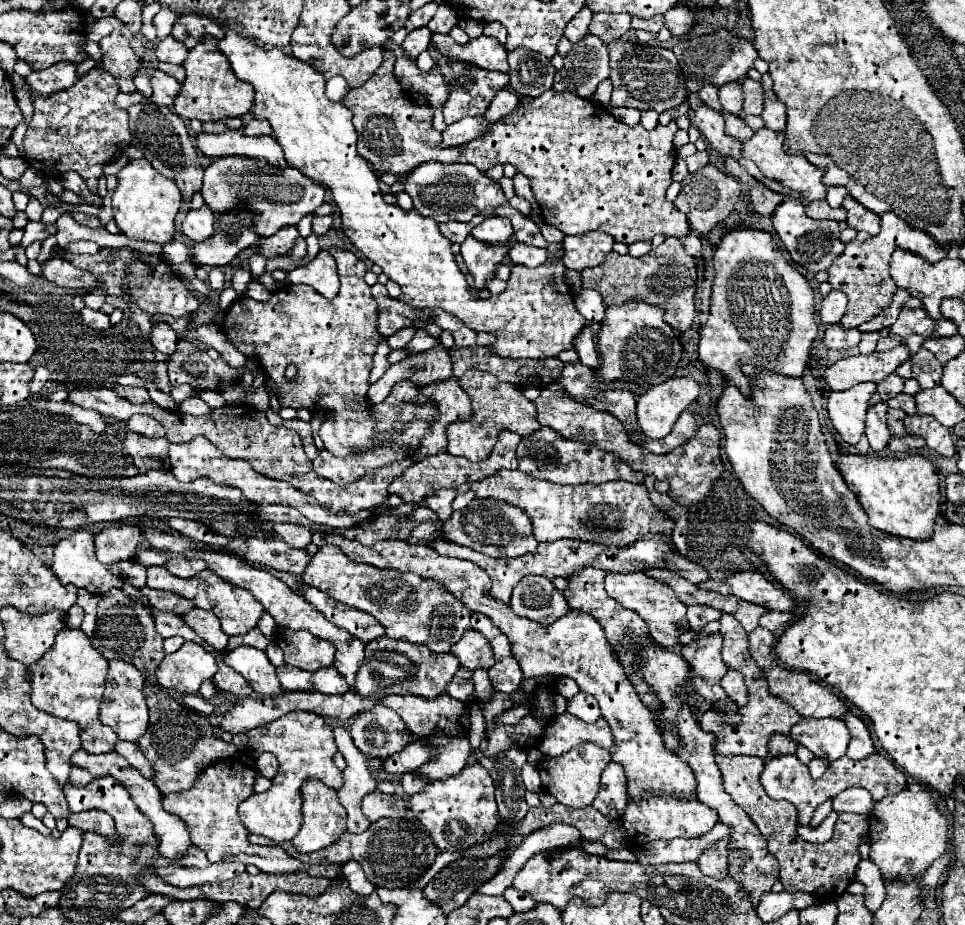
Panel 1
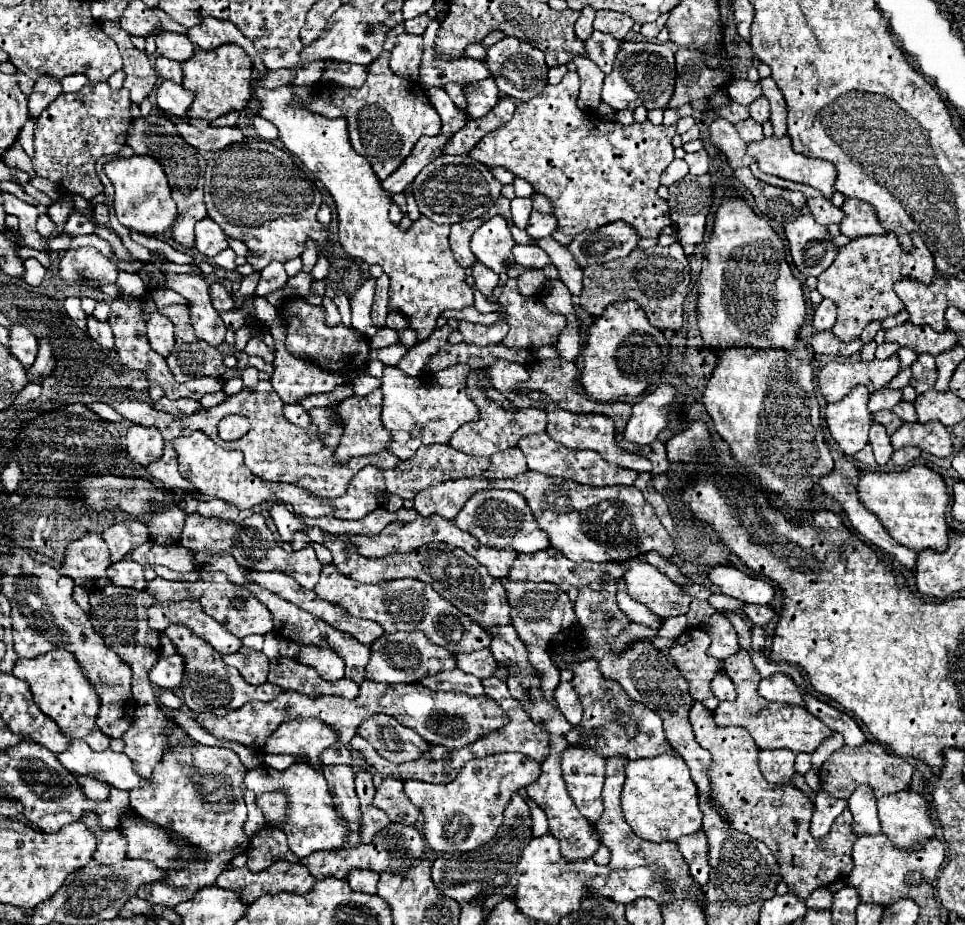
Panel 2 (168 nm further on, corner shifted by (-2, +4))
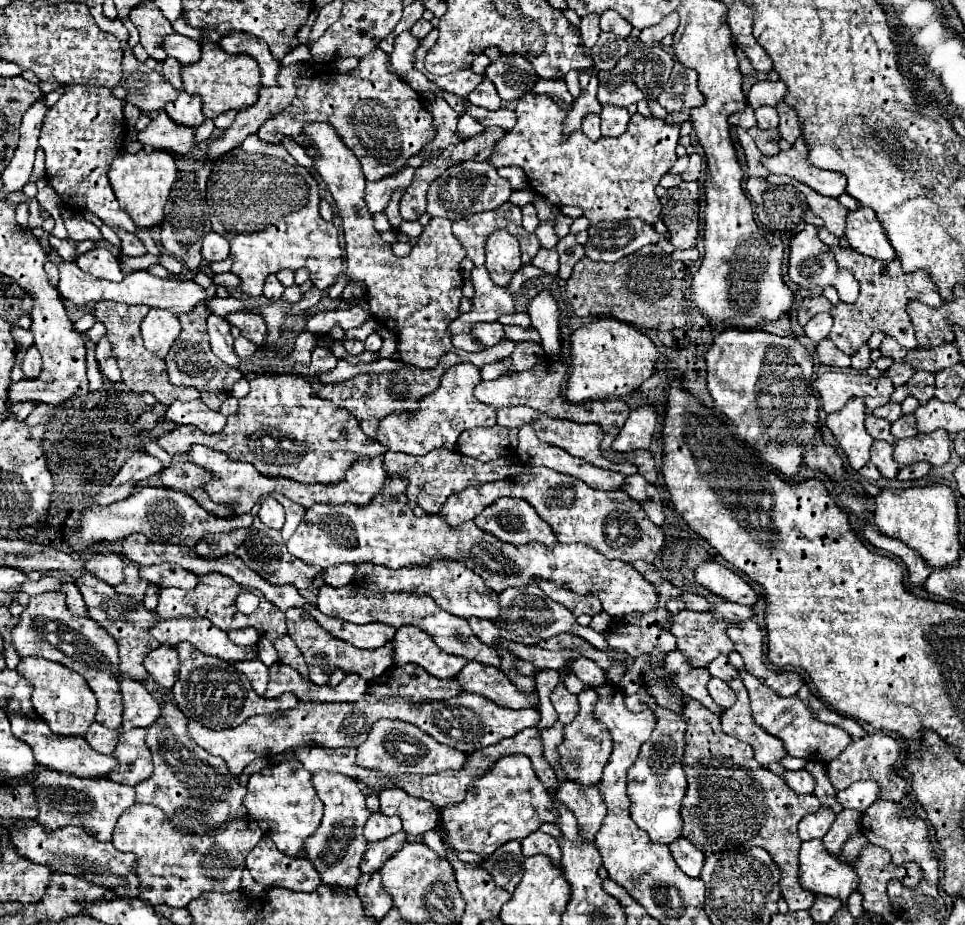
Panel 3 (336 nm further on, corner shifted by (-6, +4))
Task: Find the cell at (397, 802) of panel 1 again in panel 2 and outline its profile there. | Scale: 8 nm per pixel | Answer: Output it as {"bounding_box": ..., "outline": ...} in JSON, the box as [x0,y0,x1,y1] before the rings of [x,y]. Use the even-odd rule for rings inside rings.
{"bounding_box":[374,777,420,825],"outline":[[[386,777],[382,787],[376,789],[374,805],[380,807],[390,817],[390,821],[398,821],[406,825],[414,825],[420,815],[420,809],[412,805],[410,799],[406,797],[402,789],[402,781],[394,777]]]}

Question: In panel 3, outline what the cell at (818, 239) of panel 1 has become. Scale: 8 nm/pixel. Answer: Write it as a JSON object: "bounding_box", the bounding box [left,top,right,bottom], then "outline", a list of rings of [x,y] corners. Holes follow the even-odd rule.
{"bounding_box":[788,225,860,303],"outline":[[[808,225],[800,235],[796,235],[790,241],[790,255],[788,255],[788,277],[800,287],[834,287],[838,291],[840,301],[854,303],[858,299],[860,285],[850,273],[850,269],[840,269],[838,263],[834,261],[834,253],[830,251],[828,245],[824,245],[818,239],[818,229],[814,225]]]}

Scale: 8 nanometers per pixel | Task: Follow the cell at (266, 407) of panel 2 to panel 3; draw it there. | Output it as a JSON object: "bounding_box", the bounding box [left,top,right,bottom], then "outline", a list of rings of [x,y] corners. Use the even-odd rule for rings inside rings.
{"bounding_box":[158,373,386,483],"outline":[[[298,373],[262,375],[262,377],[252,379],[252,381],[250,381],[250,393],[248,393],[246,397],[240,399],[240,409],[238,409],[238,413],[228,417],[228,423],[226,423],[226,427],[224,427],[222,433],[218,433],[218,435],[206,435],[206,433],[202,433],[200,429],[194,429],[194,427],[190,427],[190,425],[178,425],[174,431],[162,435],[162,437],[158,439],[158,445],[164,447],[170,455],[190,453],[192,445],[206,445],[206,447],[210,447],[210,449],[214,449],[214,451],[222,451],[222,453],[226,453],[226,455],[228,455],[230,459],[234,459],[234,461],[246,461],[246,463],[254,465],[256,471],[260,471],[260,473],[266,475],[266,477],[288,477],[288,479],[294,479],[294,481],[300,481],[300,483],[332,483],[332,481],[340,481],[340,479],[342,479],[342,473],[344,473],[344,471],[346,471],[354,461],[358,461],[358,457],[376,457],[376,455],[386,453],[386,447],[382,447],[378,441],[372,441],[370,437],[366,437],[366,435],[362,433],[358,421],[356,421],[354,417],[350,417],[350,413],[346,413],[346,409],[334,405],[334,403],[328,401],[328,399],[320,399],[316,393],[312,393],[312,385],[310,385],[310,381],[308,381],[306,377],[302,377],[302,375],[298,375]],[[256,431],[266,431],[266,437],[268,437],[268,439],[266,439],[266,441],[264,441],[264,439],[254,439],[254,433],[256,433]]]}

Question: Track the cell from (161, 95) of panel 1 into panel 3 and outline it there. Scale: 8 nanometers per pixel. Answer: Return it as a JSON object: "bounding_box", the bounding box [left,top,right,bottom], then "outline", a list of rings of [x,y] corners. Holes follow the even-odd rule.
{"bounding_box":[164,93,204,129],"outline":[[[180,93],[176,101],[172,101],[170,105],[166,105],[164,109],[170,119],[178,125],[184,125],[184,127],[190,127],[190,129],[196,129],[204,123],[204,113],[202,113],[202,99],[200,97],[194,97],[194,95],[188,95],[188,93]]]}

